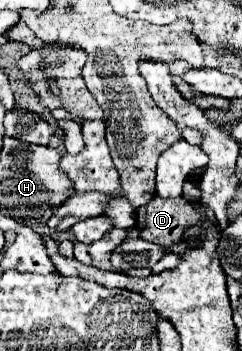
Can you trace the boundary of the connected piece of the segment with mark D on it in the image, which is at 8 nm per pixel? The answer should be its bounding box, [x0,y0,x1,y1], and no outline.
[135,196,209,248]

